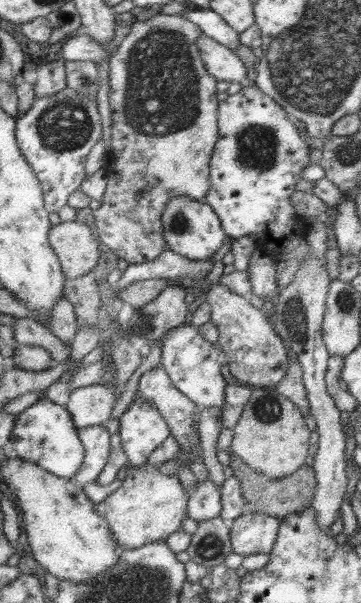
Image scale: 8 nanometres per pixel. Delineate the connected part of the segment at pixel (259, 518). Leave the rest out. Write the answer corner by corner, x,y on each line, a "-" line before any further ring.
244,511
239,517
230,521
230,540
232,543
232,552
239,555
255,555
258,553
269,553
274,547
280,519
275,516
269,516
253,511

